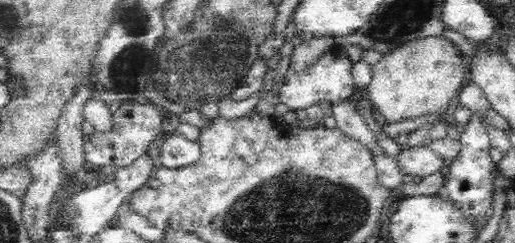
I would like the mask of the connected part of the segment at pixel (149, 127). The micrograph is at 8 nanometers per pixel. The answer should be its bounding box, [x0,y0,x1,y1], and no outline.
[84,101,161,169]

